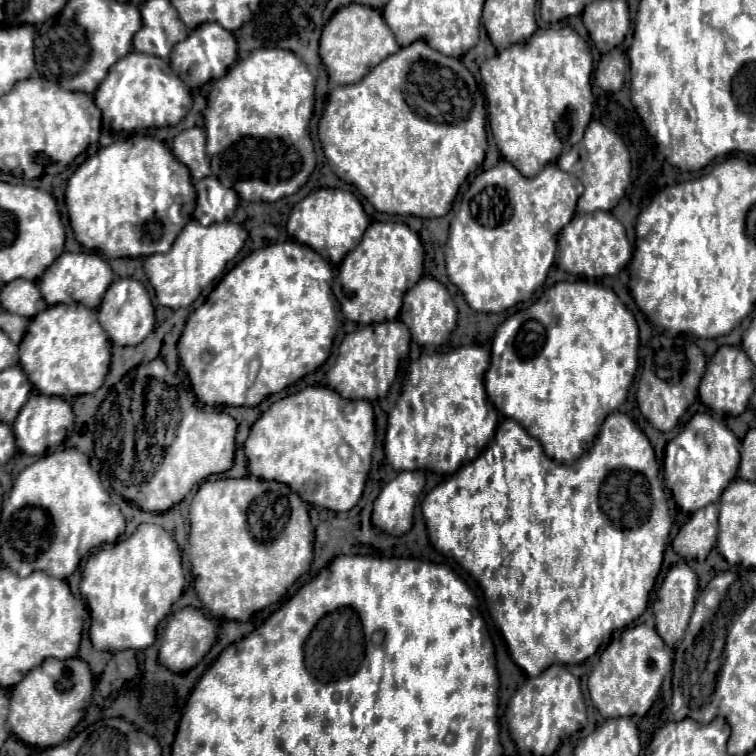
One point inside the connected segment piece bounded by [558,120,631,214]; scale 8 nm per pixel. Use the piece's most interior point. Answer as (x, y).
(604, 169)

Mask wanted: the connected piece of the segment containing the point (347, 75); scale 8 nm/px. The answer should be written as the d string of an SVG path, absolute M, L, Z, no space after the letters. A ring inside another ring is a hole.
M348 4L340 8L330 22L324 26L320 36L320 58L326 66L330 82L334 84L356 84L360 82L374 66L378 66L390 54L400 50L394 34L384 22L382 14L370 6Z

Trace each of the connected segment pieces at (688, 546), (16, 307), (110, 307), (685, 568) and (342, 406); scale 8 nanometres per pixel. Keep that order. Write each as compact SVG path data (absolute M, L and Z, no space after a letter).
M708 504L690 516L690 520L680 528L672 542L678 556L694 558L698 562L706 560L718 538L718 506Z
M18 278L16 282L8 282L2 288L2 308L24 318L34 318L38 312L46 308L46 302L36 282Z
M118 278L106 290L102 306L98 308L98 322L108 332L110 340L118 346L136 346L154 330L154 306L146 288L134 278Z
M684 562L672 566L652 604L656 630L670 648L674 648L684 636L690 614L694 610L696 594L698 580L694 570Z
M308 386L274 402L252 426L244 444L248 472L288 484L304 502L346 512L362 496L374 450L374 408L368 400L344 400L326 386Z

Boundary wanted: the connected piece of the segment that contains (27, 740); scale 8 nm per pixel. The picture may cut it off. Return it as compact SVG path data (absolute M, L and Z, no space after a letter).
M80 658L42 662L30 670L12 690L8 726L28 746L50 748L62 744L74 726L82 720L94 690L94 676L88 664Z

